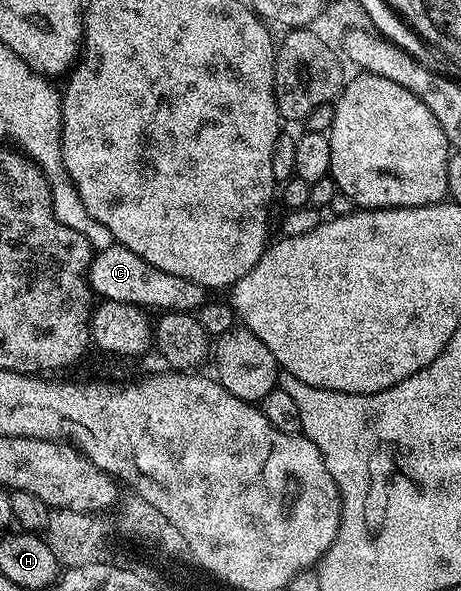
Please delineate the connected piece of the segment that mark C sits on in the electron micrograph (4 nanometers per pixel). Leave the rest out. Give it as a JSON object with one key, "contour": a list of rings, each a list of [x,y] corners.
{"contour":[[[117,243],[107,249],[97,250],[91,256],[88,280],[91,294],[101,300],[139,305],[147,311],[158,309],[162,313],[197,314],[208,301],[208,291],[200,283],[192,283],[192,279],[171,275],[168,271],[160,271],[160,267],[152,267],[152,263],[140,259],[136,251],[128,251],[128,247]]]}

